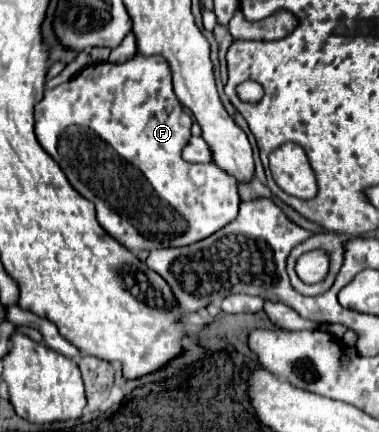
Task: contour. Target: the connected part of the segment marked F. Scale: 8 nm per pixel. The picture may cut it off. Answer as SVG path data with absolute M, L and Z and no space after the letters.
M136 53L126 63L92 63L92 65L88 65L74 79L60 83L54 89L46 89L44 99L36 105L36 137L38 137L40 145L60 165L60 169L68 177L70 185L82 197L90 199L96 205L96 217L98 217L98 223L104 227L104 231L108 235L112 235L118 243L122 243L126 249L130 249L132 253L138 253L142 249L152 251L152 249L160 249L160 247L184 247L184 245L196 243L200 239L206 239L214 231L222 229L224 225L228 225L238 215L240 193L238 193L236 179L232 179L232 175L228 175L226 171L218 171L218 167L214 167L214 165L188 163L188 161L182 159L182 149L186 147L186 143L192 135L190 127L192 127L192 119L184 111L182 103L178 101L178 97L172 89L172 71L170 71L168 63L164 61L164 57L144 57L140 53Z

